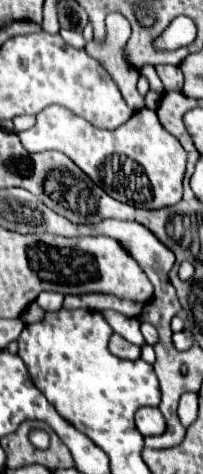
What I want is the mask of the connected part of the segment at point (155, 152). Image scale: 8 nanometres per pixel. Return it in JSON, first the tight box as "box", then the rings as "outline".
{"box":[19,105,187,209],"outline":[[[51,105],[37,115],[35,127],[19,133],[19,139],[21,139],[23,147],[31,153],[49,151],[49,149],[65,153],[81,171],[85,171],[91,177],[91,181],[95,185],[99,185],[101,189],[107,189],[107,195],[111,195],[117,201],[123,201],[127,205],[135,205],[141,209],[163,209],[163,207],[171,207],[181,201],[181,195],[183,195],[181,181],[185,175],[187,153],[181,147],[179,139],[173,137],[159,123],[157,113],[147,107],[141,111],[135,111],[133,117],[127,123],[123,123],[121,127],[117,127],[113,131],[105,131],[105,129],[93,127],[89,121],[85,121],[83,117],[77,117],[75,113],[71,113],[69,109],[65,109],[61,105]]]}

